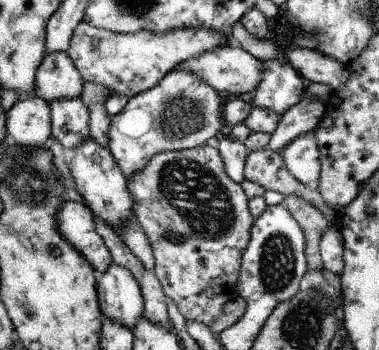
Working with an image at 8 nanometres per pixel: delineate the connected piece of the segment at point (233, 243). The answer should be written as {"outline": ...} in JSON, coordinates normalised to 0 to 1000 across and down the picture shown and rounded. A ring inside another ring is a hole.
{"outline":[[[549,409],[509,426],[409,440],[391,460],[380,486],[335,511],[335,531],[338,543],[346,546],[351,580],[356,583],[356,629],[375,649],[404,714],[409,737],[406,780],[427,809],[441,851],[462,863],[470,886],[493,917],[517,917],[554,934],[588,897],[594,874],[623,857],[628,846],[641,726],[654,714],[657,694],[662,691],[662,654],[670,651],[673,623],[662,606],[654,606],[654,566],[649,566],[649,554],[639,543],[639,529],[607,509],[580,431],[573,423],[559,423],[559,409]]]}

